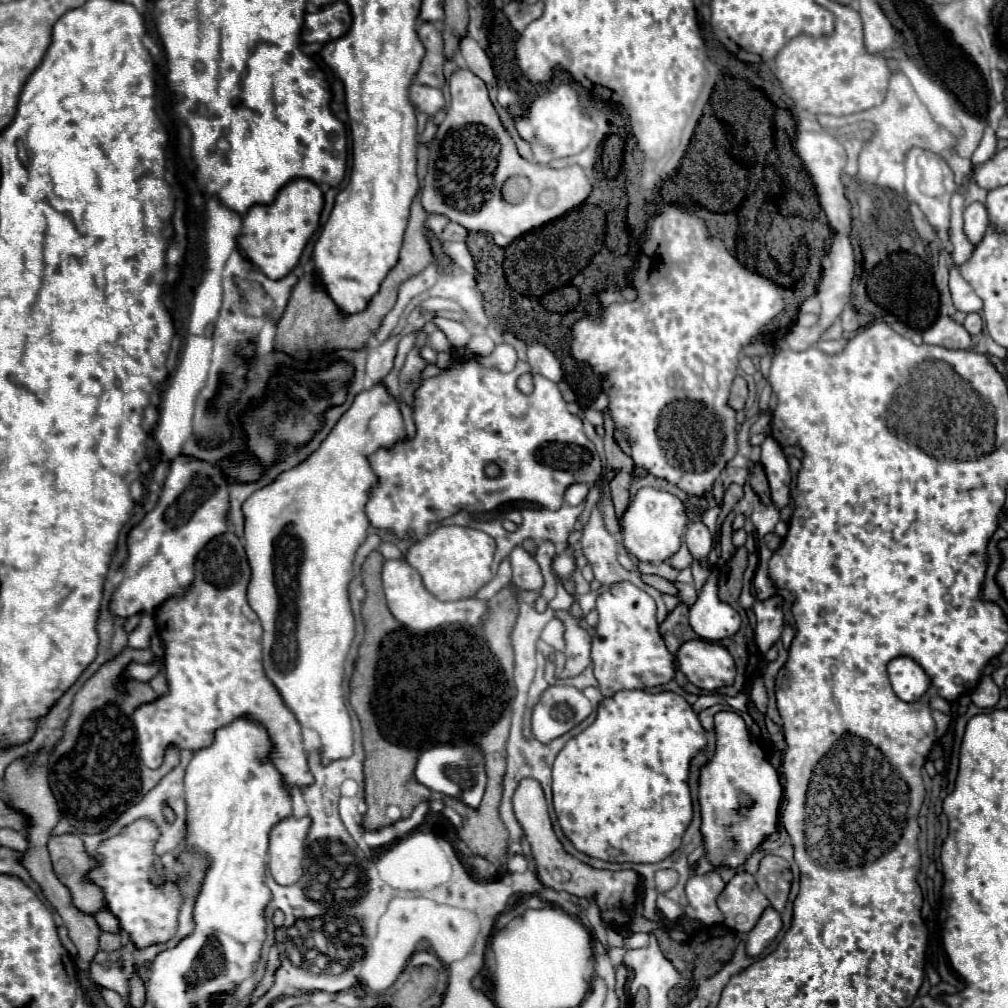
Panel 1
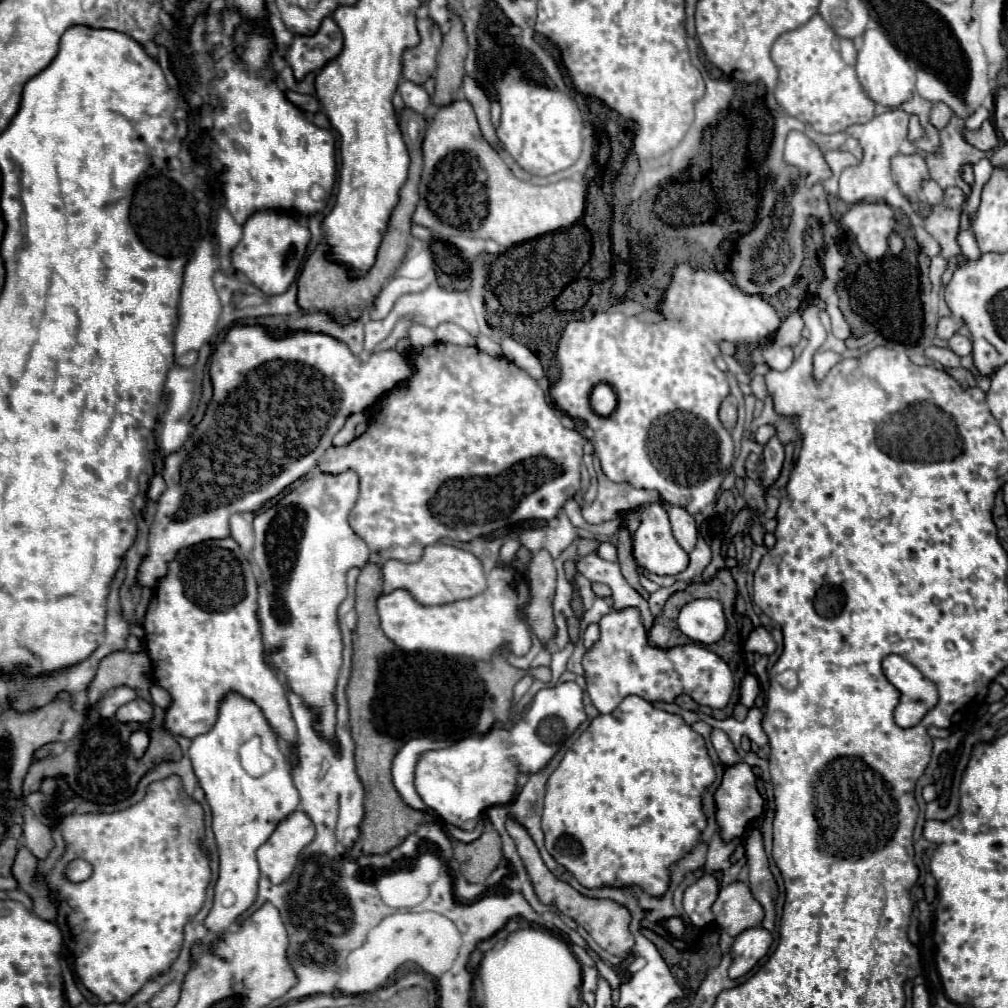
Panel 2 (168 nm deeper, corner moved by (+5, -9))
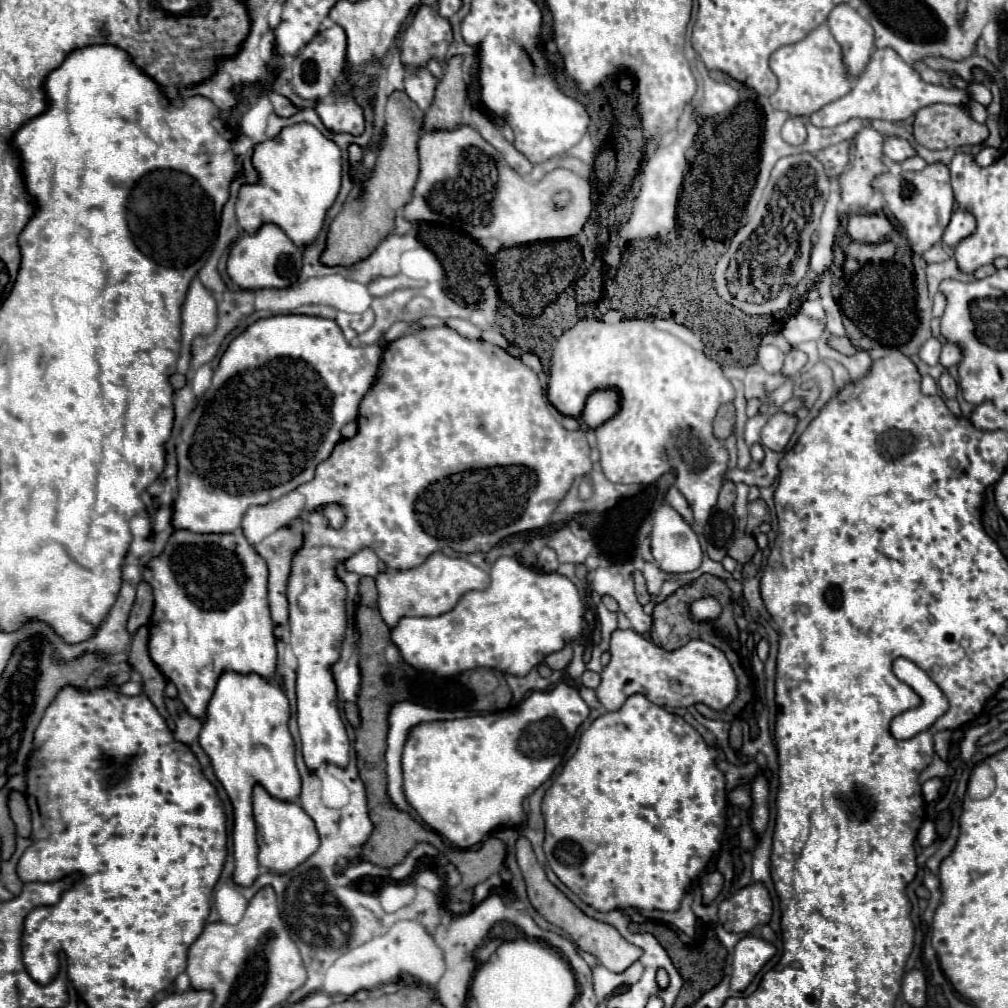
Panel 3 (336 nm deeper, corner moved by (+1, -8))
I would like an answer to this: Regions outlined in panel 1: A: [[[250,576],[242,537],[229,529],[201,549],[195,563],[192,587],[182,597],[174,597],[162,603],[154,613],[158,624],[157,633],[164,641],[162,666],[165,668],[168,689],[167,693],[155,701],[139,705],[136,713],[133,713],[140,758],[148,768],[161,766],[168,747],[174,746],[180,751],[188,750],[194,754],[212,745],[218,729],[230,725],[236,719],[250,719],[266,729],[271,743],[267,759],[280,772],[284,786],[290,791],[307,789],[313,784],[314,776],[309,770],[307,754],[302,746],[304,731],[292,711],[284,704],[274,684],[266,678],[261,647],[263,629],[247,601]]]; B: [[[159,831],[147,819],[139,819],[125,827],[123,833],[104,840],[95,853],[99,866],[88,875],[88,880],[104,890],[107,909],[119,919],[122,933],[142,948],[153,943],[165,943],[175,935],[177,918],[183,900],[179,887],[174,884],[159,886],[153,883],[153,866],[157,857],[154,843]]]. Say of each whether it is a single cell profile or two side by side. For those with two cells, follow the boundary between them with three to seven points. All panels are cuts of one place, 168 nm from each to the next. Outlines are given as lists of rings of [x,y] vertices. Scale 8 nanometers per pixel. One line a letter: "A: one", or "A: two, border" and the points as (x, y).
A: one
B: one

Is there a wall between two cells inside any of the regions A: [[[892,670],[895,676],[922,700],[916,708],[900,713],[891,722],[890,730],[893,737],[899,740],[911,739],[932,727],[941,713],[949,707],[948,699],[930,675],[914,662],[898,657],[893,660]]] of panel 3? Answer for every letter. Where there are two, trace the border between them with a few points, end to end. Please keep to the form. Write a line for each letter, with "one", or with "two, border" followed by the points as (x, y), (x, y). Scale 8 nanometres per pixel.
A: one

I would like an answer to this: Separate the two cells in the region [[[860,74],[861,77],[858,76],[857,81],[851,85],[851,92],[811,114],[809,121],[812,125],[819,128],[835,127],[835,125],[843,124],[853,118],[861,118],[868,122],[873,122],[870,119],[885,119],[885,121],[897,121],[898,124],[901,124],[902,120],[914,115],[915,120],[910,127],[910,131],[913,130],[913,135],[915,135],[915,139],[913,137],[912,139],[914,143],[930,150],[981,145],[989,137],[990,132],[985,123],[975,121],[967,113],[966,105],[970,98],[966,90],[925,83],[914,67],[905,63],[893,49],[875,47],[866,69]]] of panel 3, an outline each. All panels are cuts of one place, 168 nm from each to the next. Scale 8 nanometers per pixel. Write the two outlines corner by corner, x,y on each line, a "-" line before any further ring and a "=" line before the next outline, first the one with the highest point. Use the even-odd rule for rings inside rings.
875,47
866,69
860,74
861,77
858,76
857,81
851,85
851,92
811,114
809,121
812,125
819,128
835,127
853,118
861,118
868,122
873,122
870,119
885,119
901,124
902,120
911,117
927,105
943,103
966,107
970,101
966,90
925,83
914,67
905,63
901,56
890,48
=
934,103
919,109
914,114
915,120
910,127
913,130
914,143
930,150
966,147
981,145
989,137
989,129
984,122
977,122
967,113
962,105

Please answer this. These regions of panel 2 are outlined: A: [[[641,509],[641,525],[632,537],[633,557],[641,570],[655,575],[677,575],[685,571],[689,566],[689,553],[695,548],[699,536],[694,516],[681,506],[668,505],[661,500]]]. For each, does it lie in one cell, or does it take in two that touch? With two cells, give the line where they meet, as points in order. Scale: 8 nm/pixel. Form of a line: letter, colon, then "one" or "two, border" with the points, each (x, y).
A: two, border (665, 504), (666, 514), (674, 538), (688, 553)

